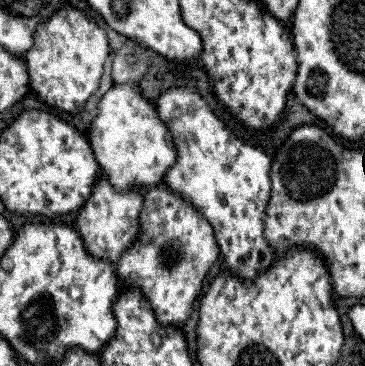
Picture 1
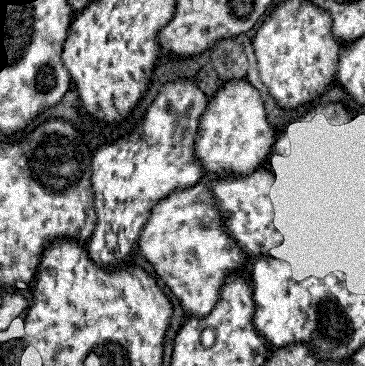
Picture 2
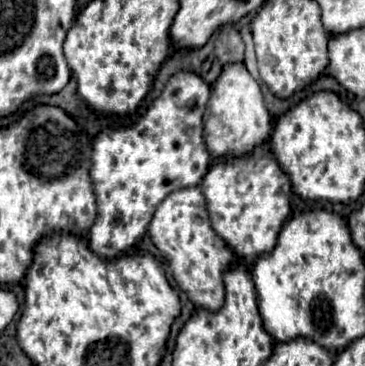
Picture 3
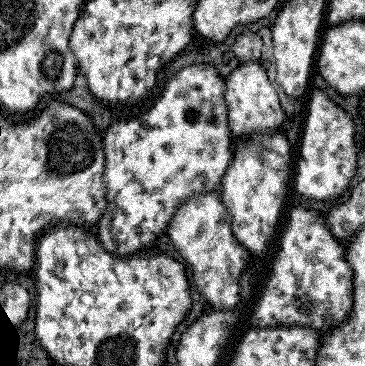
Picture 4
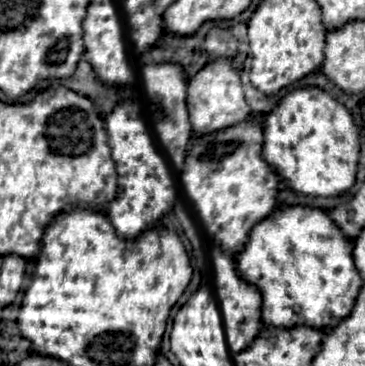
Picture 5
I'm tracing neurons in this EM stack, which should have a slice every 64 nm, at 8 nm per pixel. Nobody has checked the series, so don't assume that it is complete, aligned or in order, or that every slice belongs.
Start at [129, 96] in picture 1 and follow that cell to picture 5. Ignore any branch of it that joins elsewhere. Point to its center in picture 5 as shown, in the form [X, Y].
[217, 98]

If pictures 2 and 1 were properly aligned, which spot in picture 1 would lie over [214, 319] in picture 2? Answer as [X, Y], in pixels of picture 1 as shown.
[150, 322]

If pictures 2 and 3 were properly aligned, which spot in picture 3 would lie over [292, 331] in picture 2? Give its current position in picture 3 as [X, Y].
[289, 332]

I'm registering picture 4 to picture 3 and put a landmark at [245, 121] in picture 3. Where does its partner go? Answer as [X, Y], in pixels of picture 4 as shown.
[264, 119]

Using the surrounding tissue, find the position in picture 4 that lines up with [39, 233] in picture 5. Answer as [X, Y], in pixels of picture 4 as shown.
[28, 239]

